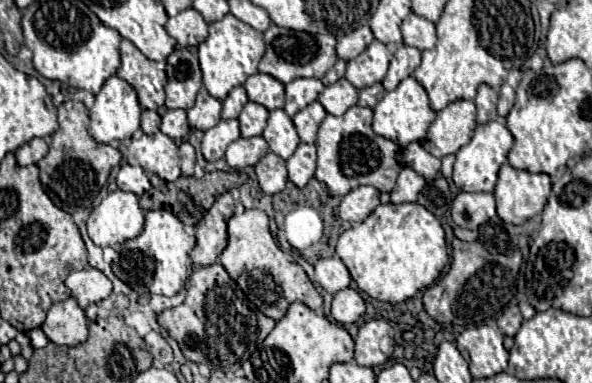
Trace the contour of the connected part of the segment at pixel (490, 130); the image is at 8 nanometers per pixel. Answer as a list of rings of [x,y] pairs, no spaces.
[[[489,122],[475,128],[475,134],[467,146],[457,152],[453,166],[453,182],[463,192],[493,192],[497,182],[497,172],[501,164],[507,162],[507,154],[513,146],[513,134],[501,122]]]

